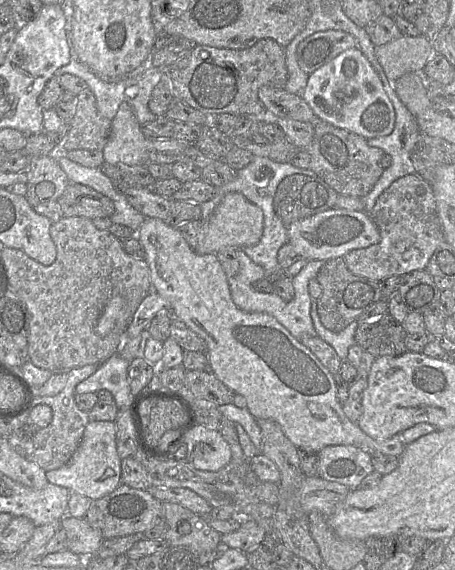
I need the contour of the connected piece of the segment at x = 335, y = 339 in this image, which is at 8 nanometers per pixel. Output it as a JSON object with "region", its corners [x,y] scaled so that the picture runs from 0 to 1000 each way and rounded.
{"region":[[[684,521],[684,546],[681,553],[688,563],[690,575],[703,593],[725,604],[752,632],[763,630],[765,614],[771,607],[782,604],[780,582],[787,567],[798,565],[809,553],[793,553],[782,561],[771,565],[754,581],[734,584],[721,579],[705,565],[699,542],[697,526]]]}

